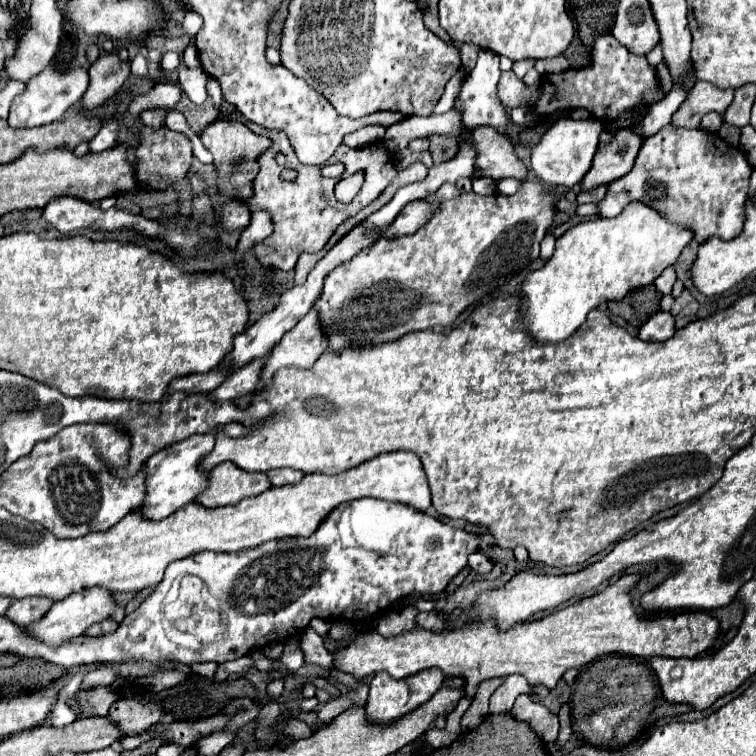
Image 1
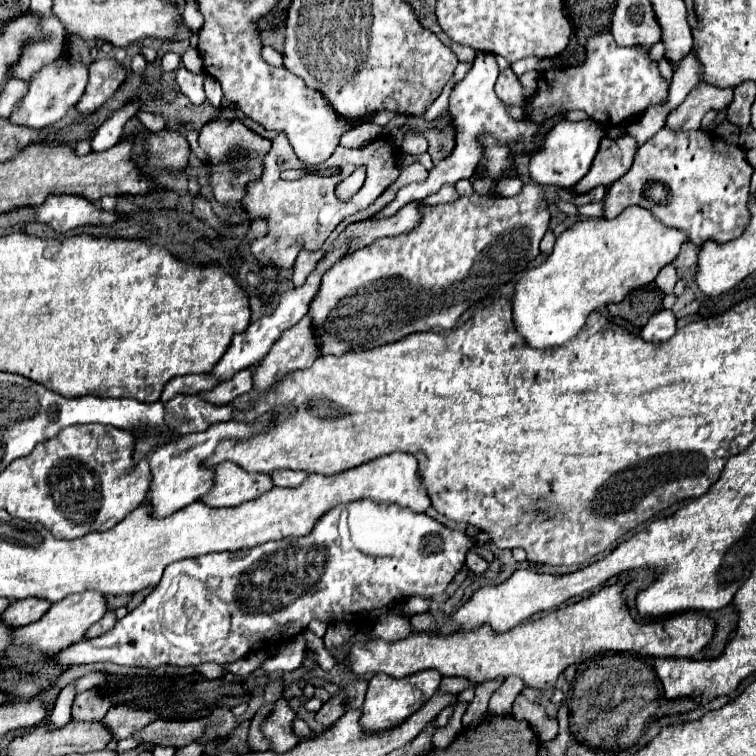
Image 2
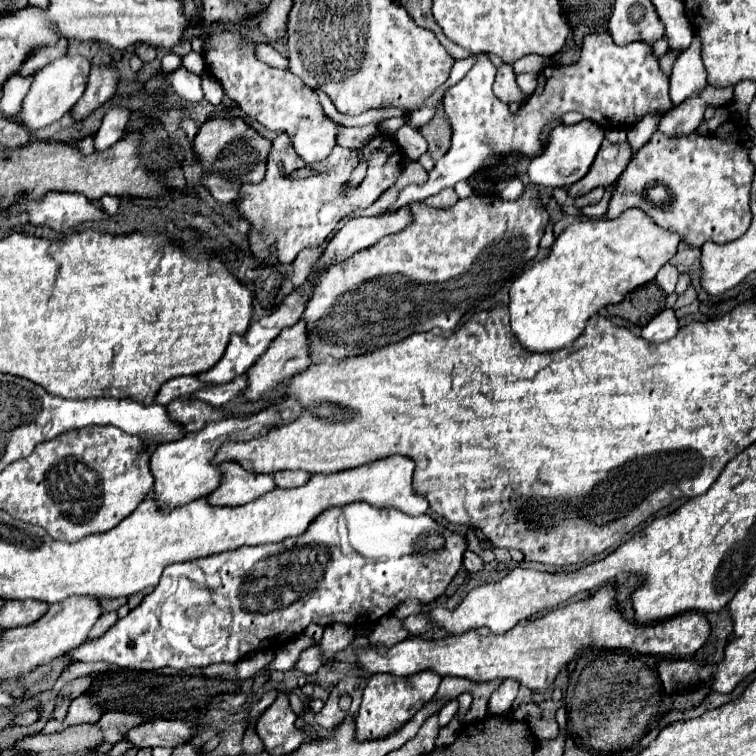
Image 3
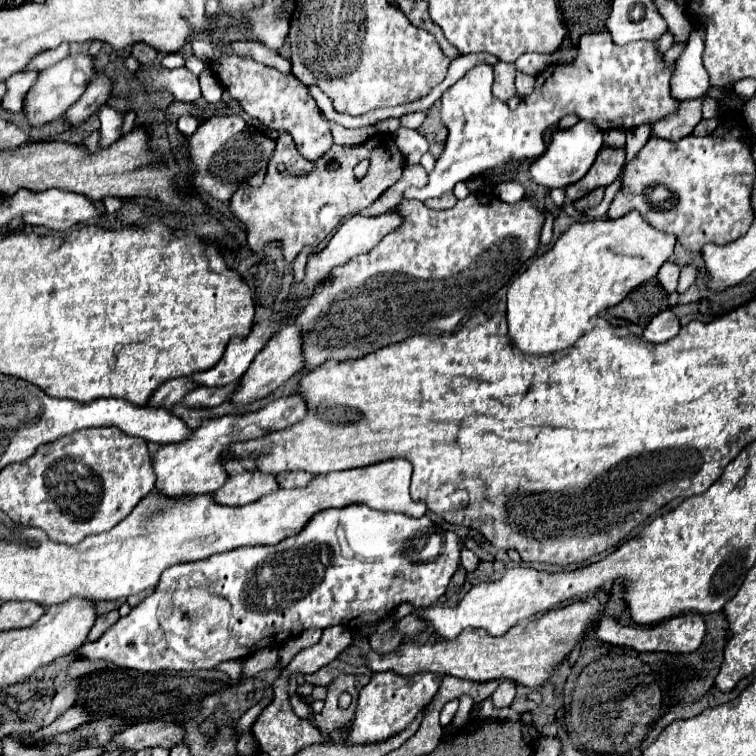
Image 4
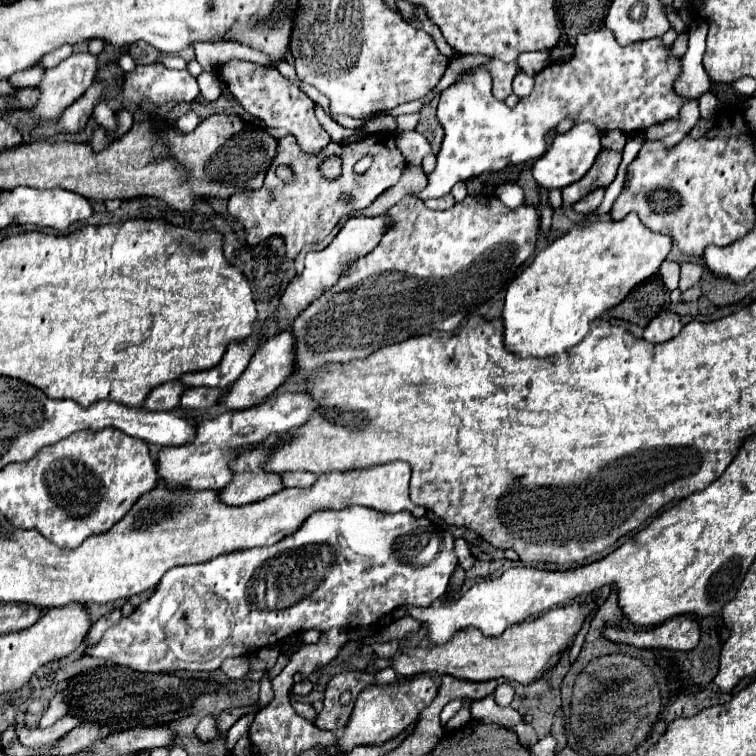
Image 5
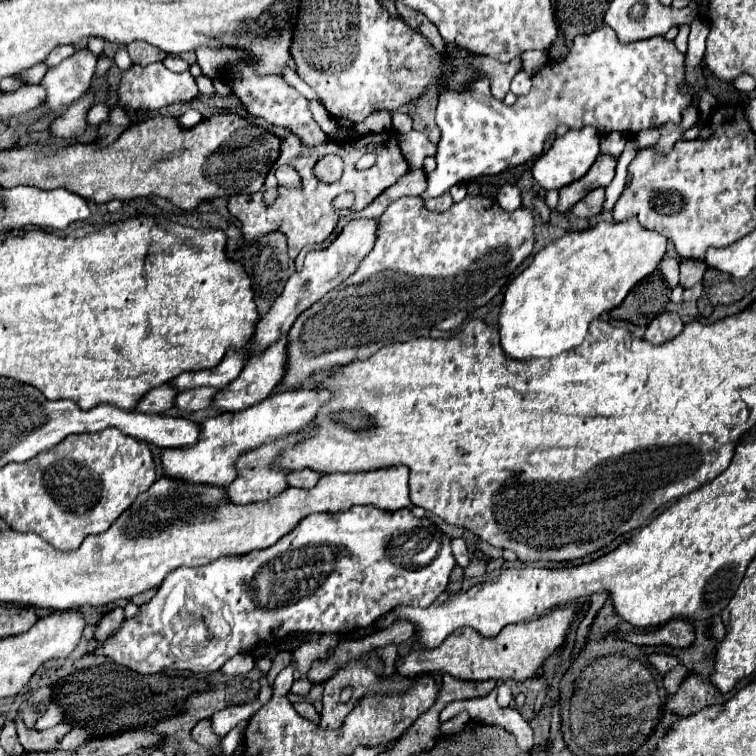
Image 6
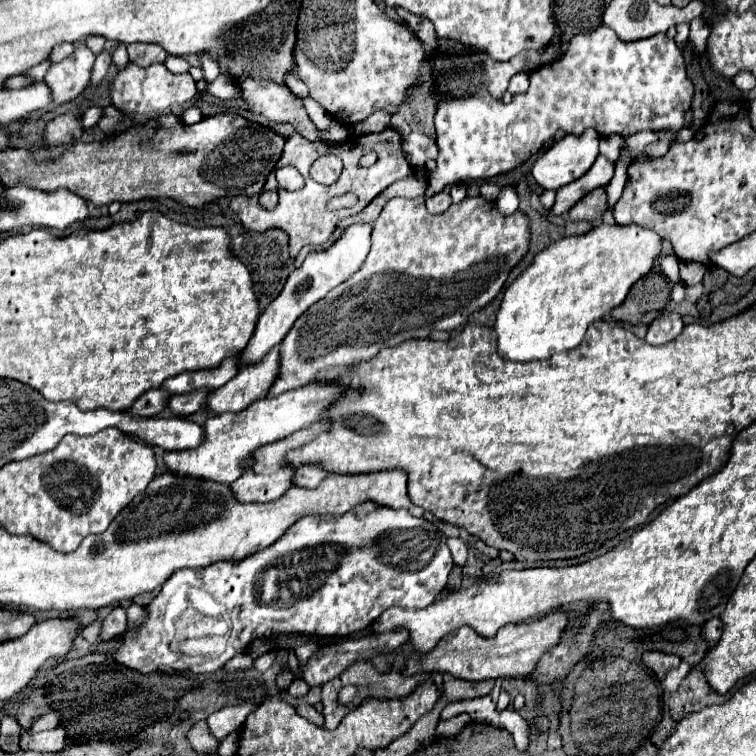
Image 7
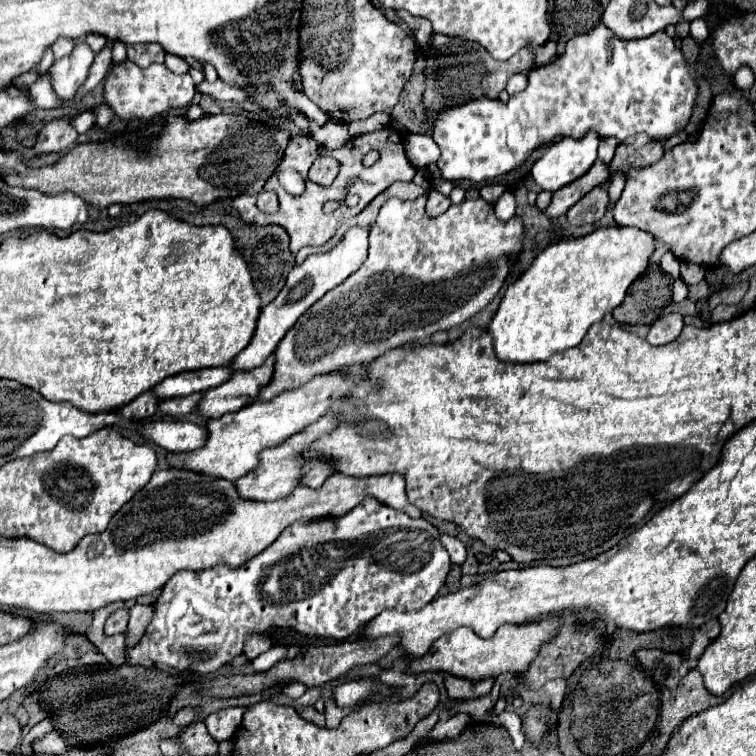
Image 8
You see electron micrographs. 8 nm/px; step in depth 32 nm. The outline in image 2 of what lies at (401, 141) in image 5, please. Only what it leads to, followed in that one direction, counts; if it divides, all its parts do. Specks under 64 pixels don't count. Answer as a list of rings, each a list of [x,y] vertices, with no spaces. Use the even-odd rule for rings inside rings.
[[[406,134],[404,136],[404,146],[402,146],[404,152],[408,154],[422,154],[428,150],[428,142],[424,136],[418,136],[418,134]]]

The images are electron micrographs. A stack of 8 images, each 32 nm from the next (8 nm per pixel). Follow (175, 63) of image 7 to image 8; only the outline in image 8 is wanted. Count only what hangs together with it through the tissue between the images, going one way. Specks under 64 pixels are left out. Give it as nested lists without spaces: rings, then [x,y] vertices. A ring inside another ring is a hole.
[[[166,54],[166,68],[170,68],[174,74],[184,74],[190,70],[188,62],[184,58],[178,58],[178,56],[172,56],[172,54]]]

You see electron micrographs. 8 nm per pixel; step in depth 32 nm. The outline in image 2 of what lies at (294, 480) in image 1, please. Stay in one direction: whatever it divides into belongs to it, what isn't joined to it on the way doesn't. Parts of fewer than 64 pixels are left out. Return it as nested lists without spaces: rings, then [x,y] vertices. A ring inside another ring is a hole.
[[[276,470],[270,474],[274,486],[300,486],[306,476],[308,476],[306,472],[296,472],[296,470]]]

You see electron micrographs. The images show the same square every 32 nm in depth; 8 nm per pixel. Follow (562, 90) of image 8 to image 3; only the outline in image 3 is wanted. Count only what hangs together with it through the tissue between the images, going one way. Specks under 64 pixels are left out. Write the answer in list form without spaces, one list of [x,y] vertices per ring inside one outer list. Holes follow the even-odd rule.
[[[608,32],[592,34],[584,38],[582,56],[574,66],[548,66],[538,76],[536,92],[520,106],[518,114],[512,114],[508,106],[500,106],[494,96],[493,83],[497,67],[490,56],[480,54],[472,70],[454,86],[448,88],[444,110],[452,126],[452,146],[430,170],[426,184],[410,184],[400,190],[398,200],[386,212],[396,212],[398,208],[414,202],[426,200],[444,188],[454,188],[456,182],[472,178],[480,168],[496,160],[496,152],[502,156],[536,156],[542,150],[540,132],[542,128],[562,118],[566,112],[582,112],[588,120],[600,124],[602,128],[620,128],[640,122],[648,112],[670,112],[668,96],[668,76],[660,70],[658,60],[652,56],[652,46],[648,44],[614,44]]]

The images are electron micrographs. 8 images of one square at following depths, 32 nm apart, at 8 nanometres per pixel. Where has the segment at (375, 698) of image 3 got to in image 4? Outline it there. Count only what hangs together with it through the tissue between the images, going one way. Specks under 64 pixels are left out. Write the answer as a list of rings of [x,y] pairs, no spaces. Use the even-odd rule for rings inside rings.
[[[394,672],[374,674],[370,684],[366,684],[364,690],[360,692],[358,710],[356,710],[356,716],[352,720],[350,734],[348,734],[348,744],[382,742],[382,740],[398,734],[416,718],[416,714],[420,710],[424,710],[432,702],[438,686],[440,686],[440,682],[438,682],[436,674],[432,674],[432,672],[424,672],[424,674],[416,674],[416,676],[398,676]]]

